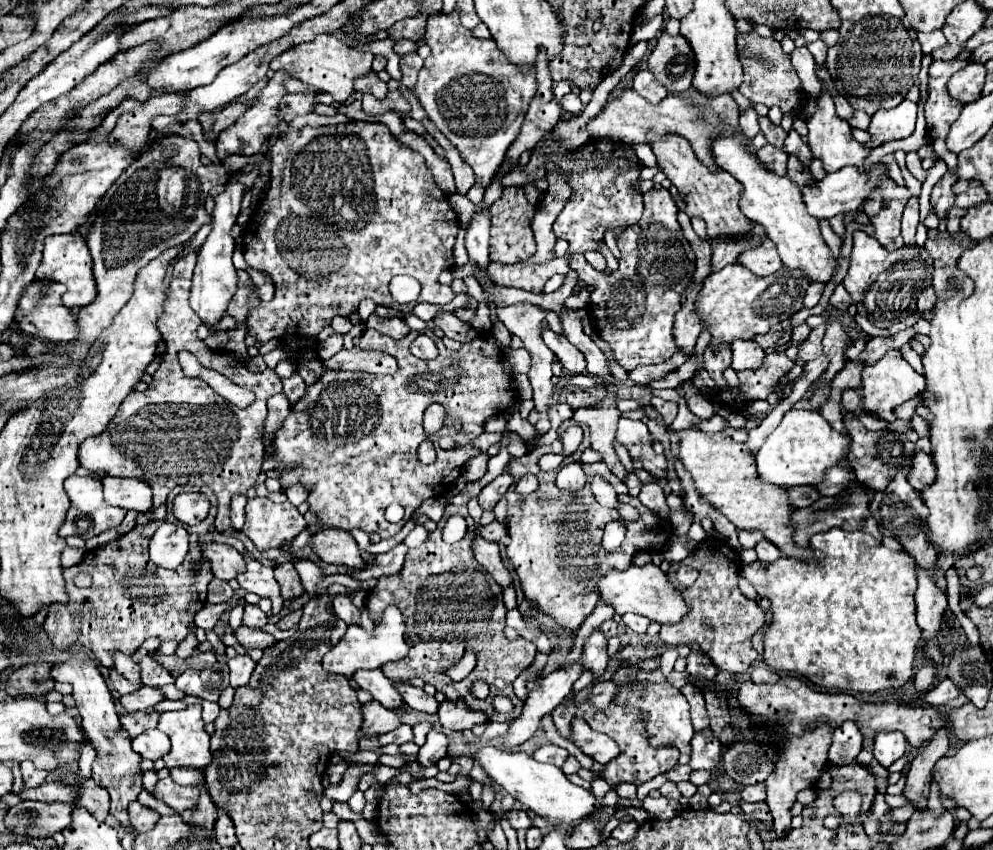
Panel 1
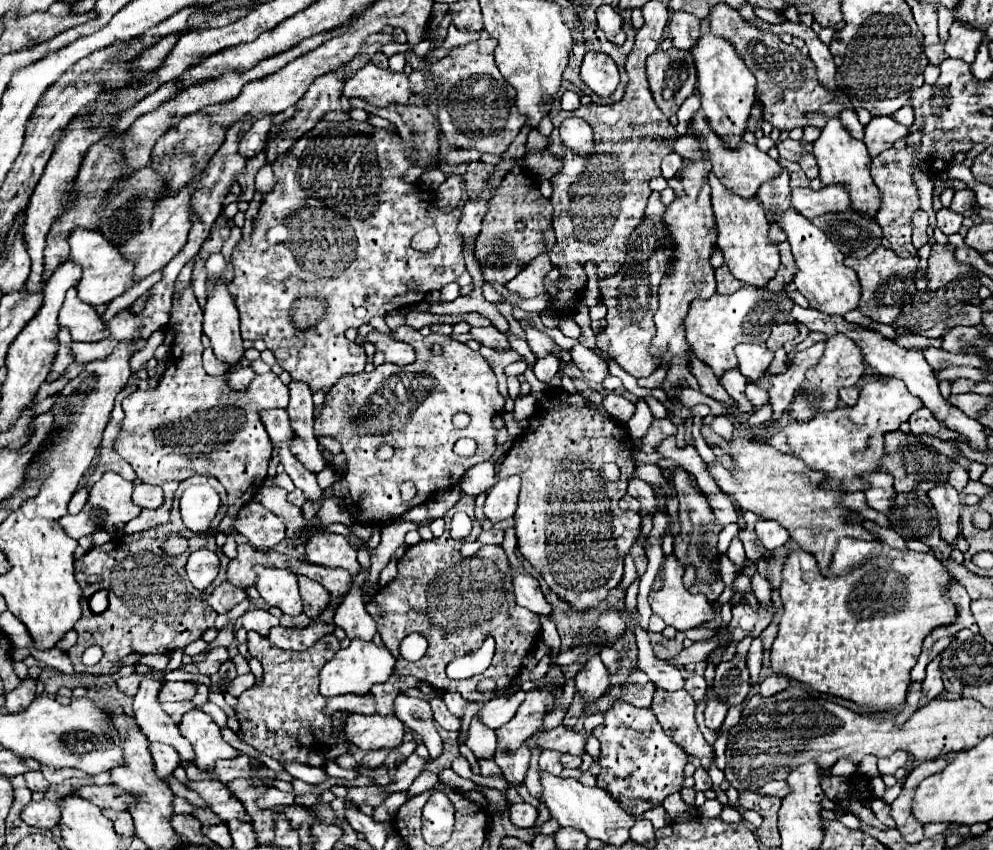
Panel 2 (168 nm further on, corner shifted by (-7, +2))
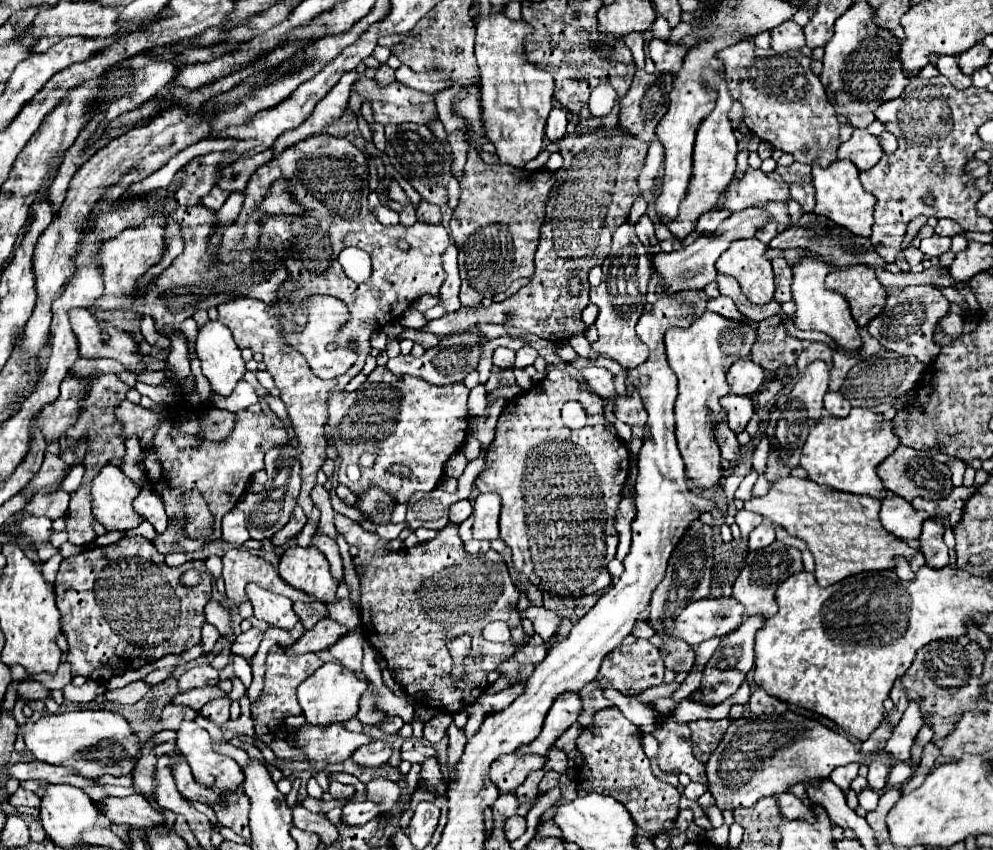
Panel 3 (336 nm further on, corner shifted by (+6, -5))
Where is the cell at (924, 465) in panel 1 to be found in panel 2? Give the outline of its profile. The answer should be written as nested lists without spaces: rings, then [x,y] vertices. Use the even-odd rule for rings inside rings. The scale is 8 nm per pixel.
[[[940,483],[932,491],[928,491],[928,497],[930,497],[932,505],[936,507],[942,535],[952,545],[956,535],[960,533],[960,523],[958,523],[960,521],[960,507],[962,507],[960,493],[950,483]]]

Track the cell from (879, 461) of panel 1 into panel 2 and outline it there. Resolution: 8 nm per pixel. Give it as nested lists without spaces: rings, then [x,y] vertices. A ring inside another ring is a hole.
[[[892,431],[884,435],[884,455],[880,459],[880,471],[888,471],[894,475],[894,489],[898,493],[908,493],[914,491],[918,495],[926,495],[936,483],[946,481],[948,471],[952,469],[948,465],[948,457],[940,455],[934,447],[924,445],[920,437],[912,433],[902,433],[902,431]]]

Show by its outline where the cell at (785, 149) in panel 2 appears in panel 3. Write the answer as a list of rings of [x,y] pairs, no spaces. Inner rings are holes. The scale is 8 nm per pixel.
[[[793,164],[793,166],[777,166],[775,172],[787,184],[809,184],[811,182],[811,168],[807,164]]]

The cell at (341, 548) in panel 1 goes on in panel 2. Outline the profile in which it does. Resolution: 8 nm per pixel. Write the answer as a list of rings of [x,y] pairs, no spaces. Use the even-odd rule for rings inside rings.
[[[316,531],[306,543],[306,561],[326,567],[344,567],[356,575],[360,571],[360,563],[356,559],[356,549],[348,543],[344,535]]]

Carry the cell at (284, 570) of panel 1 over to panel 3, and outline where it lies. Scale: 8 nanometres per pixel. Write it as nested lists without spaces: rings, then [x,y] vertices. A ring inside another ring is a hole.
[[[295,602],[293,604],[299,620],[303,622],[305,630],[311,630],[319,620],[323,620],[327,616],[327,606],[323,606],[321,602]]]

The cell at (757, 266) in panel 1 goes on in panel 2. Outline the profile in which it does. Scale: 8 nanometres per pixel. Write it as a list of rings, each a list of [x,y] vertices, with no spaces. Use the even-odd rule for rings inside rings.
[[[780,243],[780,267],[776,271],[776,277],[768,281],[768,289],[770,291],[780,291],[780,287],[788,285],[792,281],[792,275],[796,273],[796,263],[792,259],[792,253],[790,253],[790,247],[788,243]]]

